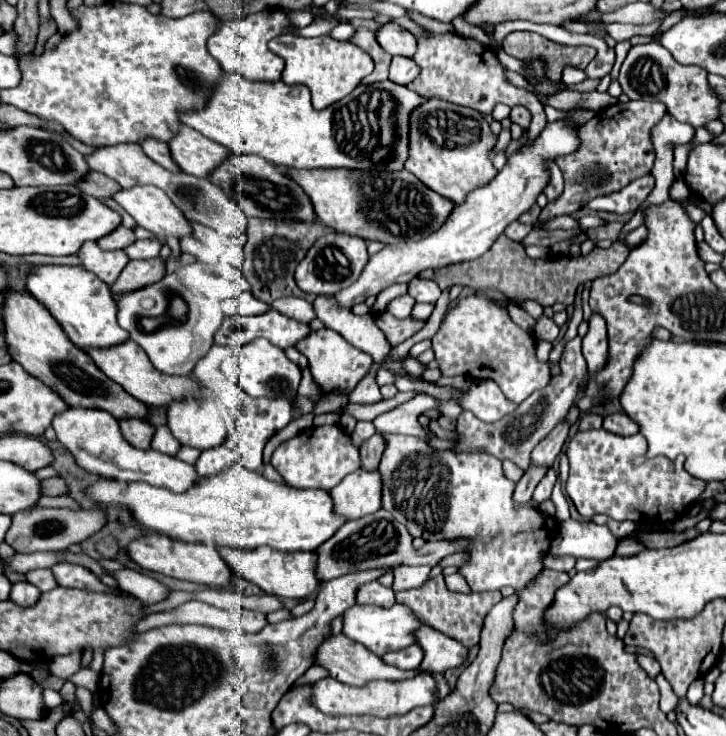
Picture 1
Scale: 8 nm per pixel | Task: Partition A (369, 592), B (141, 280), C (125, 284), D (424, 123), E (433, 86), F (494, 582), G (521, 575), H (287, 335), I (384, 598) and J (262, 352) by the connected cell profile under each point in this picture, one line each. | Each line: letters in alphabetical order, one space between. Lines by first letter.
A I
B C
D
E
F G
H
J

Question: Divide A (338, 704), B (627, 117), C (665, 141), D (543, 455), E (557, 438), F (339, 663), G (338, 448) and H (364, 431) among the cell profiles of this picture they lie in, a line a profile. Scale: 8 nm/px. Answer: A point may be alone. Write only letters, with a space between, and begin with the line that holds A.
A
B
C
D E
F
G
H

